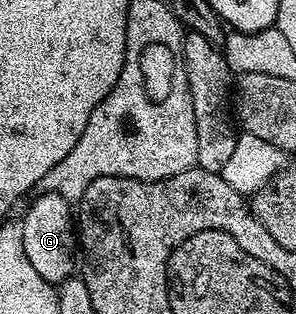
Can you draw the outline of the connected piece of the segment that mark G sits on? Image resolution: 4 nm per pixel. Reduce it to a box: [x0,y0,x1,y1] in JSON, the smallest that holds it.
[21,193,77,285]

